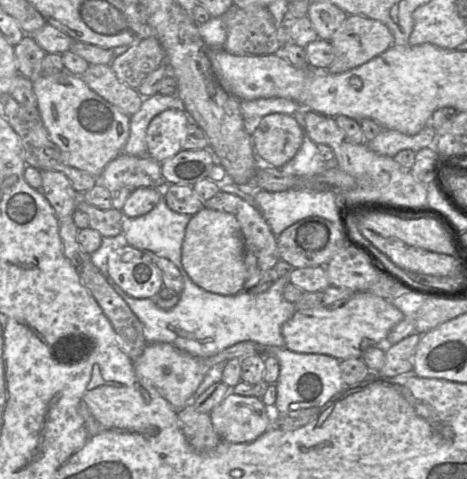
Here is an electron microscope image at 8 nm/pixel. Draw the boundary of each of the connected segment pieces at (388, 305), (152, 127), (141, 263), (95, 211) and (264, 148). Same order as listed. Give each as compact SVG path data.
M357 292L348 299L327 307L297 310L283 324L281 334L284 347L292 352L327 355L343 361L361 358L365 350L385 340L403 318L403 313L390 301L368 292Z
M170 108L156 115L146 131L147 154L159 163L177 154L190 121L184 109Z
M129 244L108 255L108 273L116 284L134 298L153 298L163 287L162 272L143 250Z
M78 197L76 209L88 215L89 227L98 231L102 237L116 237L122 234L124 215L121 210L115 208L102 210L85 202L80 197Z
M269 114L260 120L252 143L260 163L281 168L299 151L303 132L292 115Z

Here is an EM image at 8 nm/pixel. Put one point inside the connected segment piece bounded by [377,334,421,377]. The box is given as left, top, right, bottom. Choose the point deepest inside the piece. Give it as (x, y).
(399, 359)

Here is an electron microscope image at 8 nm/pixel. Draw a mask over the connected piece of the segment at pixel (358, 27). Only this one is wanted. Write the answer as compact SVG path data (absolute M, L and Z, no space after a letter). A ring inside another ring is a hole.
M348 15L341 28L329 41L334 48L334 60L327 68L331 74L340 74L357 68L388 50L394 37L382 22L360 15Z

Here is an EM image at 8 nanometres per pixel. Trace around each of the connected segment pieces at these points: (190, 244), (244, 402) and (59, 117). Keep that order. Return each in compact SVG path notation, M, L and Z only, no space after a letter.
M202 207L186 226L181 262L191 280L206 291L235 295L246 290L244 242L237 218L230 213Z
M230 391L209 414L216 433L230 443L250 443L270 428L265 405L255 396L241 396Z
M65 69L33 80L36 106L50 140L58 147L63 161L98 178L106 165L123 152L130 132L130 116L121 112Z

